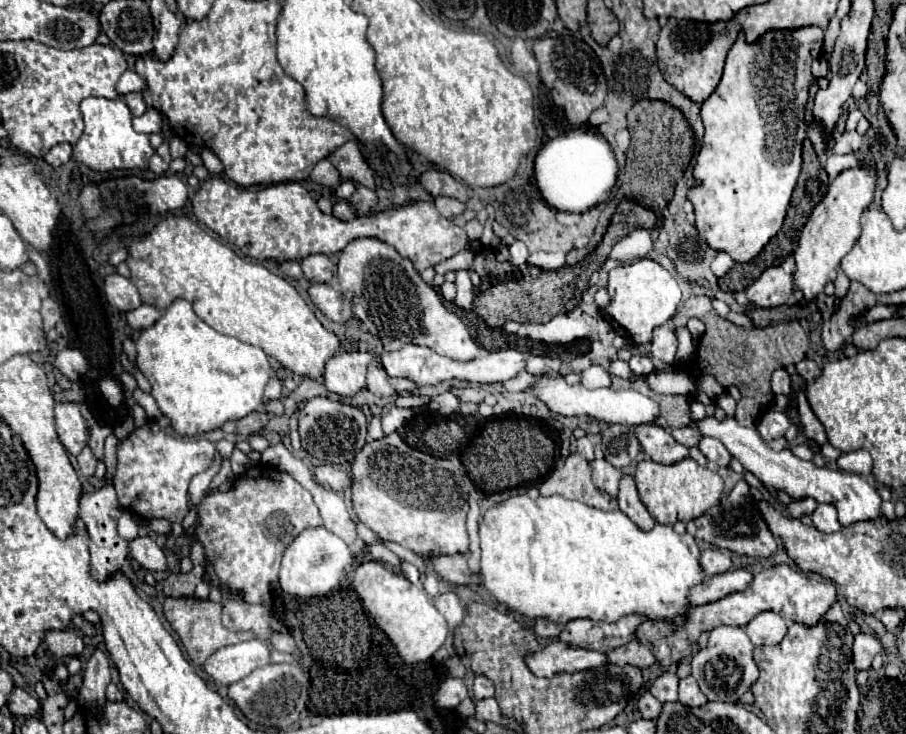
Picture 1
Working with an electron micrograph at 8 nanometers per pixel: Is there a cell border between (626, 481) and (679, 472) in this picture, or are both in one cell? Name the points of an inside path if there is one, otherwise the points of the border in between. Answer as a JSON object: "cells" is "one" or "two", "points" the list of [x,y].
{"cells":"two","points":[[634,475],[639,496],[647,510],[649,510],[649,514],[655,518],[656,523]]}

